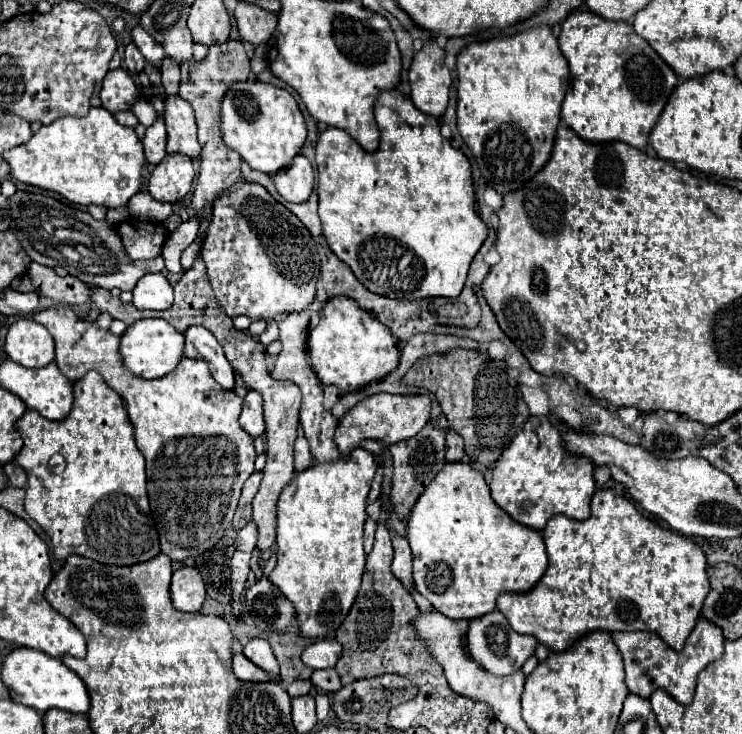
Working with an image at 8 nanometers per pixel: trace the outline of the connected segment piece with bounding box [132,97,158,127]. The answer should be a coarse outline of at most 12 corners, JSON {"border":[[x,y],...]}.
{"border":[[140,97],[132,107],[144,127],[156,121],[154,107]]}

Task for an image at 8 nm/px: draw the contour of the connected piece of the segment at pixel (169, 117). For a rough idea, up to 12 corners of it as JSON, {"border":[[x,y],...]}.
{"border":[[166,97],[168,153],[200,155],[196,117],[180,97]]}

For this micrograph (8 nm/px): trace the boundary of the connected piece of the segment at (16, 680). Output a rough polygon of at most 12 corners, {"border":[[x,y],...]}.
{"border":[[14,649],[2,681],[40,713],[86,715],[84,681],[60,659]]}

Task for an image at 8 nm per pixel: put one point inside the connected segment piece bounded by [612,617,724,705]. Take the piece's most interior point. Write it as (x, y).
(650, 665)

